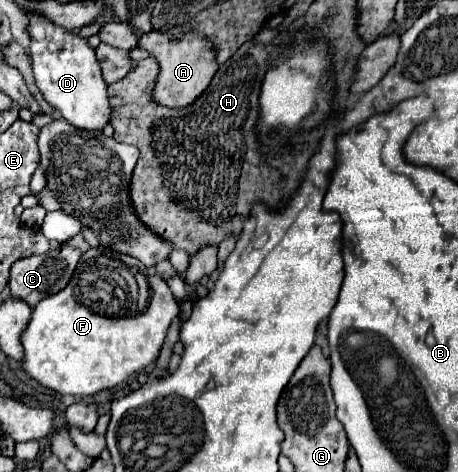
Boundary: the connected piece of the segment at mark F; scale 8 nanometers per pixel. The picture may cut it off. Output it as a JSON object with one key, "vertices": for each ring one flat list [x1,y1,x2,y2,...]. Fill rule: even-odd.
{"vertices":[[90,248,82,254,70,284,62,292,40,300,32,310,32,320,22,334,26,352,22,368,42,386,54,392,72,396,94,396,100,390,114,388,126,382,132,374,138,374,152,366,160,354,170,324,174,322,174,318,178,318,178,312,178,302,174,300,168,284,160,276,156,276,152,268,146,268,132,256,118,254,112,248],[142,276,146,276,150,286,150,298,146,302,138,286,138,278]]}

